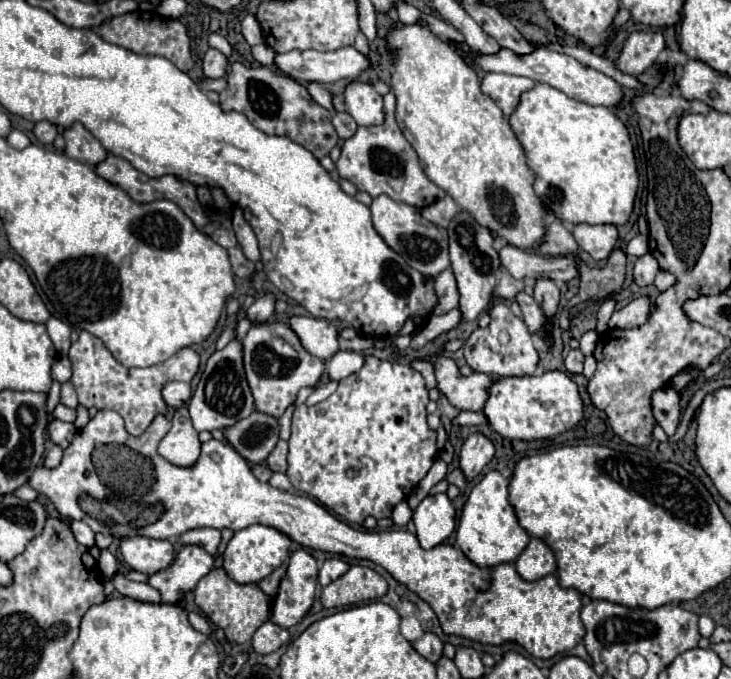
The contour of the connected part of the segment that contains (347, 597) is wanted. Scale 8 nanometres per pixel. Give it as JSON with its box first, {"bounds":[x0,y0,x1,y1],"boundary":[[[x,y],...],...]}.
{"bounds":[320,566,388,608],"boundary":[[[352,566],[344,576],[322,590],[320,600],[324,608],[338,608],[374,600],[384,596],[386,592],[388,584],[378,572],[366,566]]]}

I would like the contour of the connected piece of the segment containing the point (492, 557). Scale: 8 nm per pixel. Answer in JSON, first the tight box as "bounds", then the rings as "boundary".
{"bounds":[456,470,530,568],"boundary":[[[490,470],[472,488],[464,504],[456,530],[456,544],[476,566],[486,568],[504,562],[514,562],[530,542],[528,532],[518,524],[516,512],[508,502],[508,484],[510,484],[508,476],[502,476],[498,470]]]}

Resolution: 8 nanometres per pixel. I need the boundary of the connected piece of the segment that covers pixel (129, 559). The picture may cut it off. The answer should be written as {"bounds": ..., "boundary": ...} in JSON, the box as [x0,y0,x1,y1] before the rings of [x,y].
{"bounds":[120,536,174,576],"boundary":[[[146,536],[122,538],[120,552],[130,568],[148,576],[168,568],[174,560],[174,546],[168,540],[152,540]]]}

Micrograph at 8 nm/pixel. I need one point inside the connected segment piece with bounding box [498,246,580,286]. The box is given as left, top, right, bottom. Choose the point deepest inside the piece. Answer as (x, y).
(523, 265)

